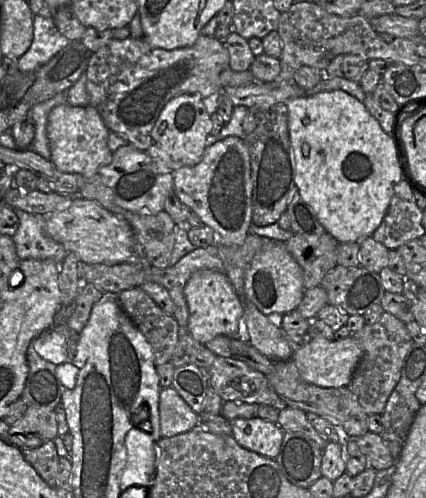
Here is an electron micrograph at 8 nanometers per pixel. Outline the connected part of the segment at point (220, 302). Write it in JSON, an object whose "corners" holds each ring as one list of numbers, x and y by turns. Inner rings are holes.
{"corners":[[199,270,193,273,184,288,189,319,187,332,198,342,206,344,216,336,240,336,244,306,225,272]]}

